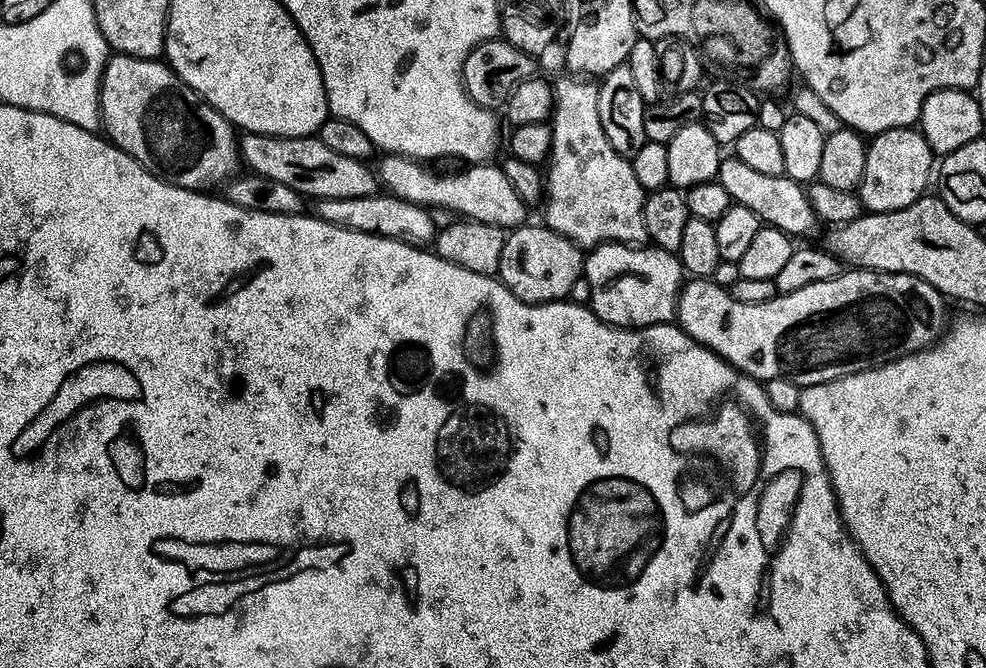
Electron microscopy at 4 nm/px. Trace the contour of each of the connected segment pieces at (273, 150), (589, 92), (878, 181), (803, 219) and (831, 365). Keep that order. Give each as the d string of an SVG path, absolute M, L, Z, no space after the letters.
M243 133L238 143L241 161L249 171L280 182L313 201L377 195L377 173L373 169L371 172L367 168L369 165L363 160L355 160L330 150L326 143L320 140L319 135L274 136Z
M564 74L554 84L554 103L550 123L552 125L552 151L546 161L546 175L543 177L544 191L542 211L543 223L558 234L570 238L585 250L598 244L635 244L645 239L642 222L642 206L646 191L639 184L632 169L632 161L614 150L602 128L598 116L599 90L595 83L575 74Z
M915 127L880 132L867 141L866 170L858 189L860 203L869 212L893 212L910 206L925 195L928 179L934 176L934 153Z
M728 154L720 161L718 183L724 187L726 194L737 204L746 206L758 214L765 225L787 232L793 238L804 236L818 224L814 210L808 201L805 185L799 184L789 176L771 176L762 174L746 166L736 155Z
M869 268L844 270L830 282L814 282L814 286L802 286L802 290L777 294L757 304L738 302L729 289L718 286L710 278L692 278L681 287L675 323L687 336L755 380L793 380L801 388L809 388L929 348L946 331L944 304L946 297L930 286L930 282L922 282L922 278L901 272L875 272Z

